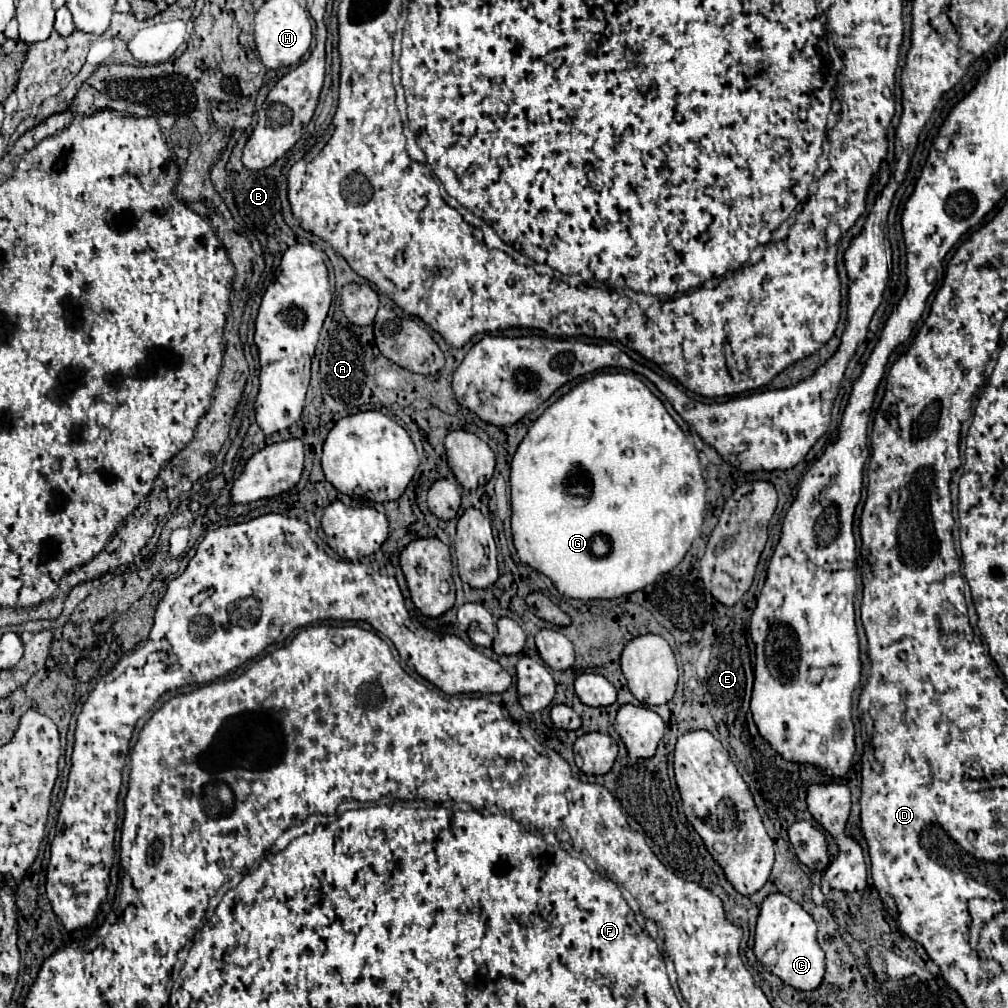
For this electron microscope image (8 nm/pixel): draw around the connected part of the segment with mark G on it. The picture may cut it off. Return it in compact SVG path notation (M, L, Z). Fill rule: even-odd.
M601 372L595 374L575 388L571 388L565 396L561 396L557 402L553 402L527 430L525 438L521 440L510 469L510 500L511 500L511 530L513 530L513 544L517 550L517 556L521 562L529 564L539 574L545 574L553 586L559 590L559 594L567 598L577 600L605 600L605 598L619 598L633 594L637 590L643 590L645 586L653 584L657 576L673 570L691 548L693 540L701 532L703 524L703 512L705 512L705 480L703 480L703 468L697 456L695 446L685 438L679 424L671 418L671 414L665 410L663 402L635 376L623 374L623 372ZM585 482L591 482L589 496L585 496L583 506L571 508L571 494L569 488Z

